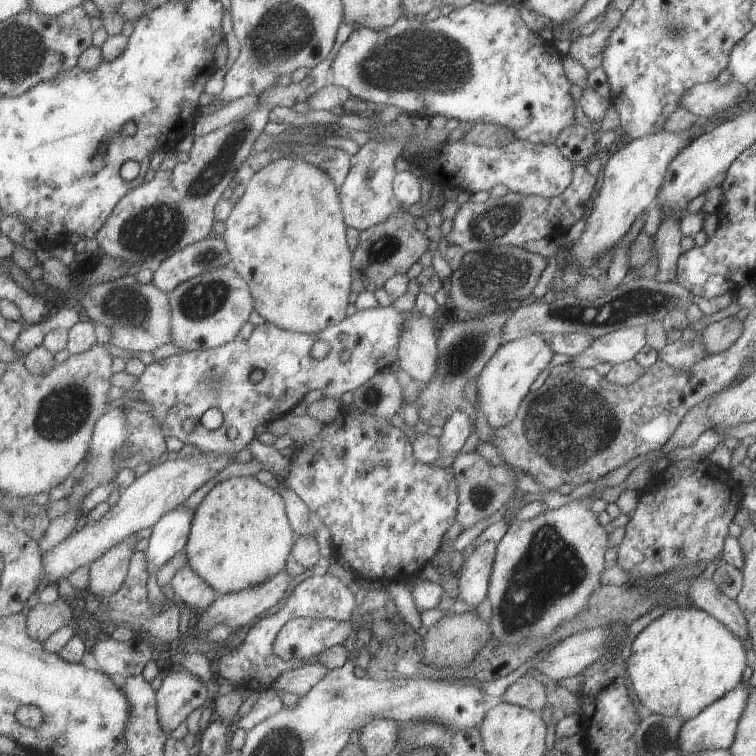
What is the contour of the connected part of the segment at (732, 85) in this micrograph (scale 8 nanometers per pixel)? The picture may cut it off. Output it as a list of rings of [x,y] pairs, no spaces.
[[[735,79],[725,84],[718,84],[716,81],[699,83],[681,95],[678,106],[705,120],[711,118],[715,112],[747,100],[749,86],[742,85]]]

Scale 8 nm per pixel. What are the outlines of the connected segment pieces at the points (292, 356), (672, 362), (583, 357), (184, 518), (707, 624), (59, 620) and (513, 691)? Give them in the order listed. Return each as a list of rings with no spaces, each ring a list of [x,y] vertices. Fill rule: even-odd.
[[[379,305],[374,309],[358,310],[336,325],[315,334],[298,333],[266,321],[257,325],[248,339],[237,337],[214,349],[183,351],[153,361],[145,366],[131,388],[123,388],[124,396],[129,398],[128,392],[138,392],[138,398],[134,400],[146,403],[150,407],[149,414],[152,414],[160,425],[166,426],[171,436],[178,438],[185,445],[193,444],[203,453],[237,454],[255,438],[255,428],[259,424],[267,426],[277,418],[291,413],[297,404],[304,402],[310,390],[319,389],[324,392],[325,397],[339,399],[345,392],[354,391],[378,372],[395,365],[396,342],[402,331],[400,324],[405,317],[408,317],[408,312],[397,312],[391,305]],[[317,340],[324,340],[329,344],[329,352],[322,360],[315,360],[311,356],[311,348]],[[344,350],[350,351],[350,358],[347,360],[341,358]],[[255,370],[263,372],[263,378],[258,382],[251,380],[251,374]],[[213,407],[223,414],[223,423],[218,429],[209,430],[200,425],[199,420]],[[185,418],[197,420],[197,426],[191,433],[183,430],[182,422]]]
[[[700,338],[690,343],[684,343],[681,340],[672,343],[665,342],[658,350],[658,358],[674,369],[688,369],[694,365],[694,362],[706,356]]]
[[[645,326],[621,327],[606,335],[594,338],[579,354],[570,357],[568,363],[575,368],[590,369],[599,362],[620,363],[633,359],[645,344]]]
[[[185,505],[169,511],[152,528],[149,546],[146,550],[147,564],[150,572],[157,571],[169,559],[186,548],[196,510]]]
[[[691,607],[667,609],[663,615],[652,620],[631,642],[630,655],[626,660],[626,671],[631,688],[643,706],[662,717],[681,717],[689,720],[706,706],[721,698],[726,692],[737,687],[745,670],[745,650],[741,641],[735,638],[720,622],[710,614]]]
[[[67,599],[51,604],[39,602],[28,614],[28,633],[44,643],[52,634],[69,624],[74,616],[74,605]]]
[[[525,674],[505,689],[502,699],[509,704],[539,713],[546,705],[545,687],[535,676]]]

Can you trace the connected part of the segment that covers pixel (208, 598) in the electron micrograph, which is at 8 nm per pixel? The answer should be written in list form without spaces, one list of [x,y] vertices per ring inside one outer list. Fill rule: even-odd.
[[[186,560],[181,566],[172,582],[175,597],[187,603],[195,612],[208,609],[220,596],[216,591]]]

